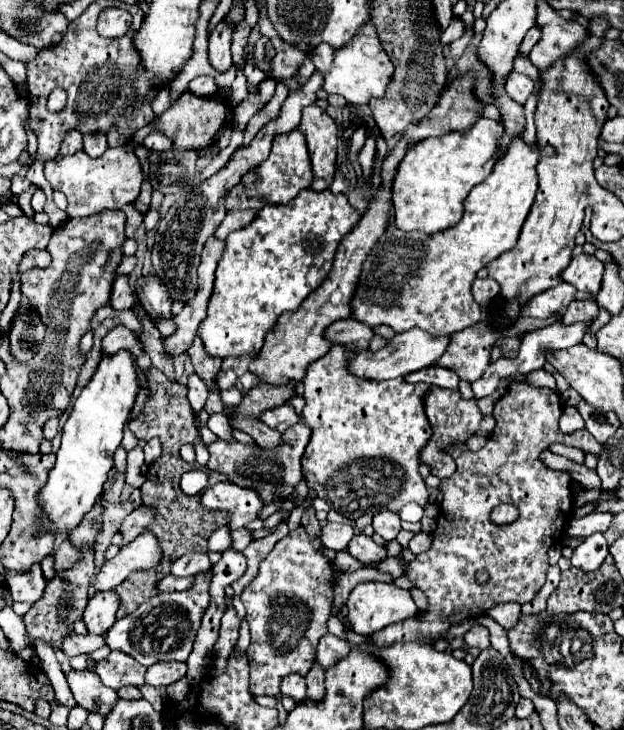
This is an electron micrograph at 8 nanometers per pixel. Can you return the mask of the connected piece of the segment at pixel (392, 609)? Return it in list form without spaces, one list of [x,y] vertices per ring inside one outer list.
[[[378,581],[356,585],[350,591],[346,607],[348,607],[348,621],[352,623],[352,629],[358,635],[372,635],[388,625],[394,625],[398,621],[406,621],[418,613],[418,607],[416,607],[410,591],[400,589],[396,585],[388,585],[388,583],[378,583]]]

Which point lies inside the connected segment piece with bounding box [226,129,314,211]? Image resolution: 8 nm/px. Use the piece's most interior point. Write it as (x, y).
(287, 170)

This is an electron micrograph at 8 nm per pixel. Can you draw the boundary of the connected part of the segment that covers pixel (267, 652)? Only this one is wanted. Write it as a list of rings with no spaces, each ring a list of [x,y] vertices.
[[[300,525],[280,539],[274,549],[262,559],[258,575],[246,585],[242,603],[246,607],[246,621],[250,625],[252,643],[248,647],[250,661],[250,693],[278,695],[282,677],[290,673],[306,675],[316,657],[316,645],[328,633],[326,621],[332,609],[334,567],[324,557],[320,539],[310,537]]]

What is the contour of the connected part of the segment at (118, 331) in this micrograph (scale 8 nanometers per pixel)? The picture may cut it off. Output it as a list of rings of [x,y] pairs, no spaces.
[[[124,325],[114,327],[114,331],[110,331],[104,339],[102,339],[102,355],[116,355],[122,349],[128,349],[134,357],[138,357],[138,353],[142,353],[140,349],[142,345],[138,345],[138,339],[132,335],[132,331]]]

